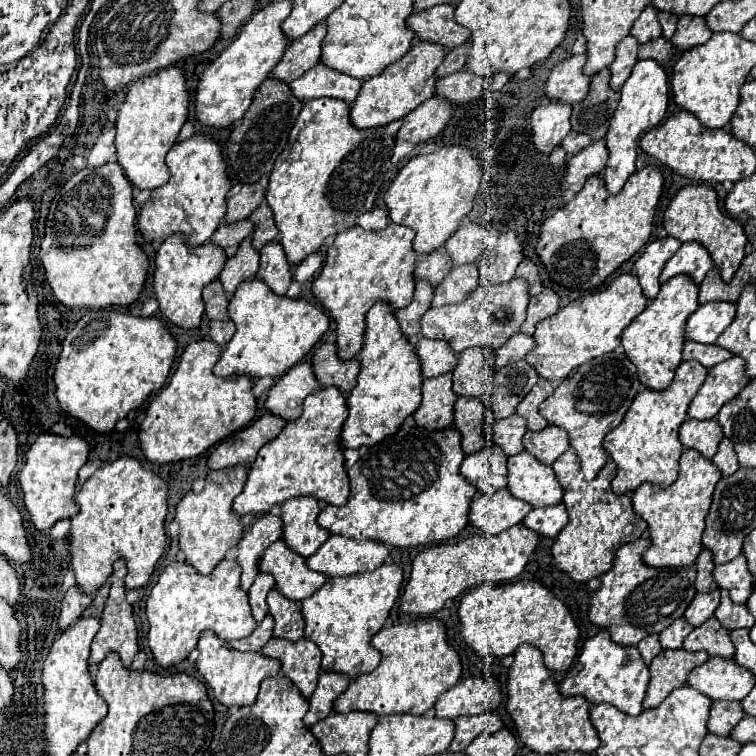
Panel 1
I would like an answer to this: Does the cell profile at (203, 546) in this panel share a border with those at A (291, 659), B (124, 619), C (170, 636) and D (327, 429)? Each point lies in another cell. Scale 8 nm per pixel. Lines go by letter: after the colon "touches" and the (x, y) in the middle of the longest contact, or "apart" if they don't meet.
A: apart
B: apart
C: touches (201, 573)
D: touches (238, 494)

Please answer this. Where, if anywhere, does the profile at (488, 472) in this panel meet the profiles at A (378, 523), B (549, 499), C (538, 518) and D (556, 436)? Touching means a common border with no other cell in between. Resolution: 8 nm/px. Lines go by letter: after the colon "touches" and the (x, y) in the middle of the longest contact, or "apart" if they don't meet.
A: touches (464, 478)
B: touches (507, 472)
C: apart
D: apart

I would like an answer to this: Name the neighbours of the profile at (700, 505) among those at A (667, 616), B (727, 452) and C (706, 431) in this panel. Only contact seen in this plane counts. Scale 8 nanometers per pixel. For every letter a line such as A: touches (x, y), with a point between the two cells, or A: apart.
A: touches (659, 567)
B: touches (716, 467)
C: touches (699, 452)

